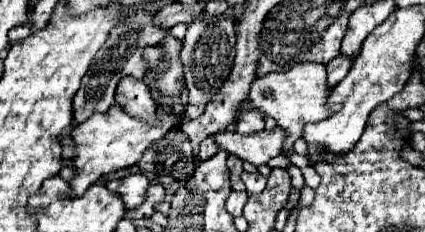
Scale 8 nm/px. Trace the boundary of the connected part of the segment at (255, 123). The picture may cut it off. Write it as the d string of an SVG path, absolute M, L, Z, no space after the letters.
M255 110L245 112L243 118L239 118L239 122L235 126L235 130L239 134L253 134L253 132L259 132L263 128L265 128L265 118L259 112L255 112Z

